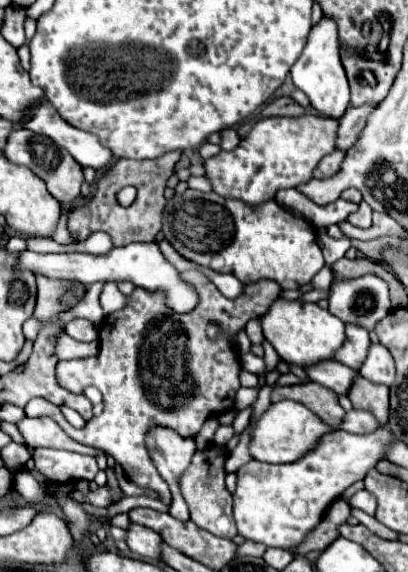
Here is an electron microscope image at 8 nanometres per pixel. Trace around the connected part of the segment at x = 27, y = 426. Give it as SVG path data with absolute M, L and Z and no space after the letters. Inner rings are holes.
M24 418L16 426L18 426L20 434L24 436L24 440L26 440L26 444L30 448L52 446L52 448L60 448L60 450L72 450L72 452L82 452L82 454L96 456L96 450L94 448L74 442L50 418Z

